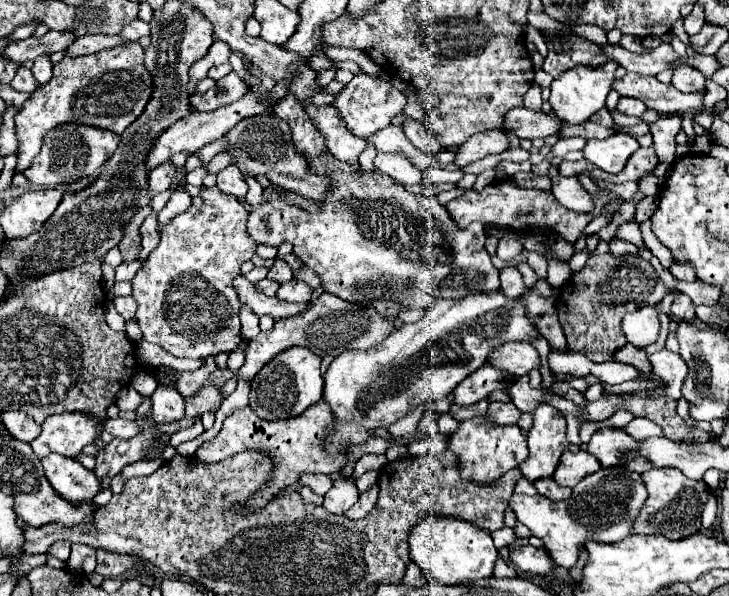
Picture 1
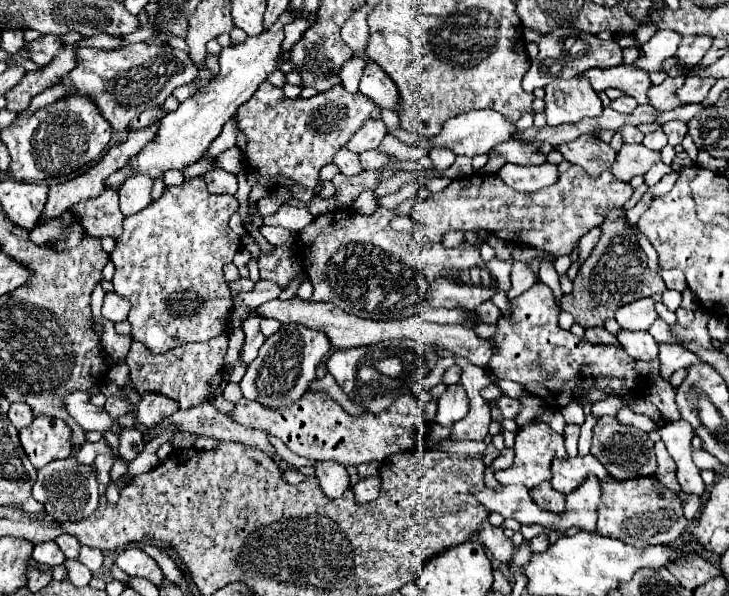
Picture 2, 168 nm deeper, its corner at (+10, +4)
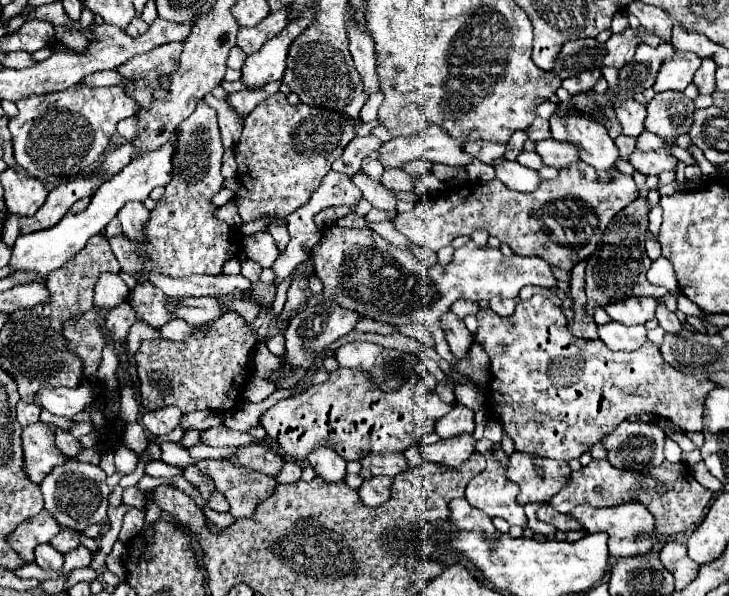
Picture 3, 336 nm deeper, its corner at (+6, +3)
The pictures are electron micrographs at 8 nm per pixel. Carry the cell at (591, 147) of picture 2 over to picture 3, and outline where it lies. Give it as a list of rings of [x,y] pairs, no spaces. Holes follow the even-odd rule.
[[[553,139],[537,141],[535,143],[535,153],[541,157],[543,165],[557,167],[557,169],[563,169],[565,165],[569,165],[573,161],[579,161],[577,151],[573,149],[573,145],[561,145],[559,141],[553,141]]]

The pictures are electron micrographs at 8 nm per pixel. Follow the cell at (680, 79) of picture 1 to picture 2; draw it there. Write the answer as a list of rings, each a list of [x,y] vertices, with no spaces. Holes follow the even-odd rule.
[[[667,78],[663,84],[655,86],[649,90],[649,98],[651,98],[651,104],[659,110],[669,110],[669,108],[675,108],[681,105],[681,102],[675,96],[675,90],[679,89],[679,86],[683,86],[685,78]]]

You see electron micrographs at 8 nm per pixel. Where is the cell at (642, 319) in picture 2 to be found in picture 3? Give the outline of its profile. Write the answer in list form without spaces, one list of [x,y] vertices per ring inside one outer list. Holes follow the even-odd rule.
[[[625,297],[621,301],[605,305],[607,315],[613,321],[621,321],[625,325],[645,325],[655,317],[657,301],[653,297]]]

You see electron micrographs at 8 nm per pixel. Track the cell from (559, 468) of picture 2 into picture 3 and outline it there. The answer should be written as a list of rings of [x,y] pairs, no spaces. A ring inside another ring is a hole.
[[[593,459],[587,467],[581,467],[579,471],[571,473],[569,485],[565,485],[565,489],[561,489],[561,493],[557,493],[549,501],[549,505],[557,513],[567,515],[573,507],[583,505],[583,503],[589,503],[593,507],[613,507],[613,505],[623,505],[623,503],[629,503],[629,501],[637,501],[637,503],[645,505],[647,511],[655,517],[655,529],[657,529],[659,535],[675,535],[675,533],[681,533],[681,531],[697,525],[701,521],[701,517],[703,517],[703,513],[705,513],[705,509],[707,509],[711,499],[713,499],[713,491],[701,487],[695,481],[693,473],[689,471],[689,467],[685,463],[673,463],[671,465],[669,461],[665,461],[663,465],[653,467],[653,469],[647,471],[647,475],[643,475],[643,473],[635,473],[635,471],[627,471],[627,469],[617,469],[607,459],[601,459],[601,461]]]

